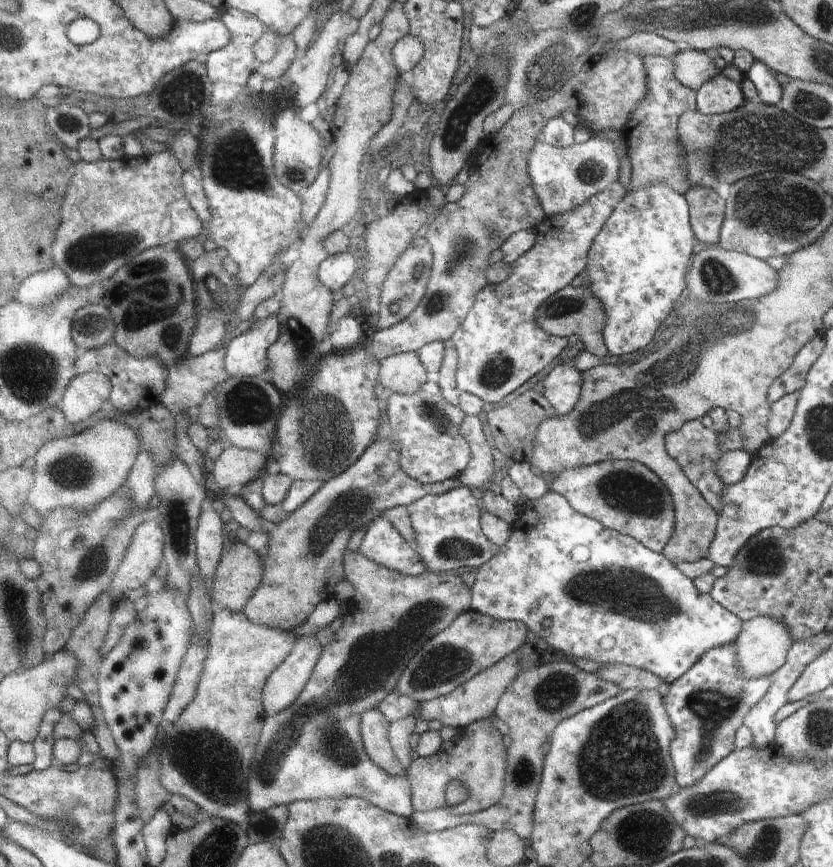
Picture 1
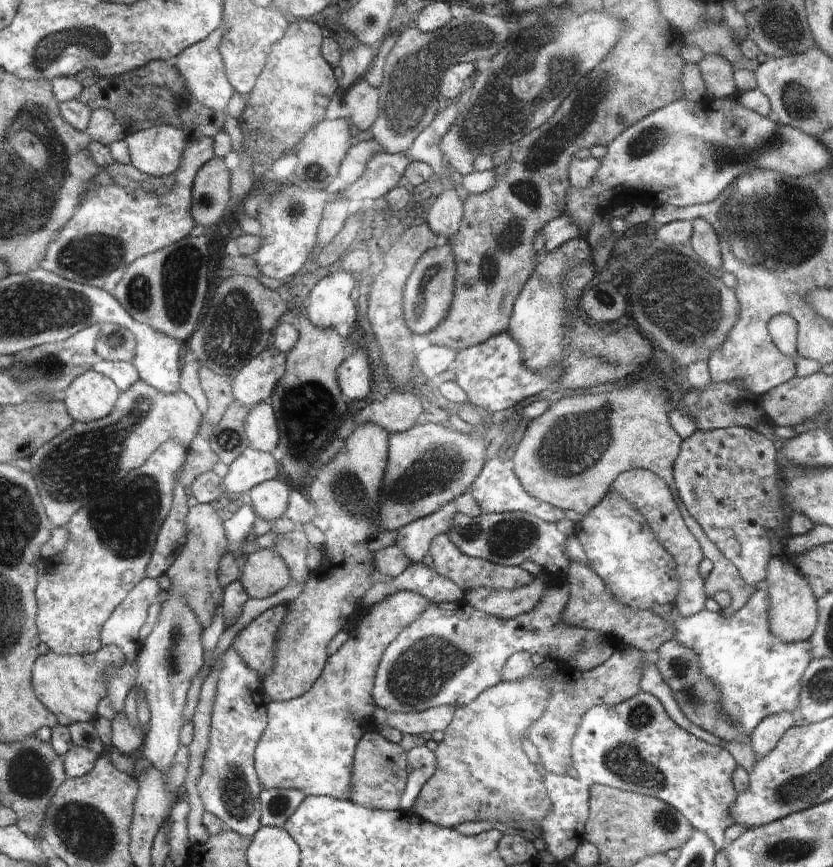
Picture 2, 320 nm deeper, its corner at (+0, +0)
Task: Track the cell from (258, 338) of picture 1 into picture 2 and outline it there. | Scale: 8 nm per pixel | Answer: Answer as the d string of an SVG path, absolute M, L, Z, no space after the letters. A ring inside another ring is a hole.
M276 348L266 350L243 366L234 377L233 395L250 410L262 403L270 403L285 374L285 354Z

